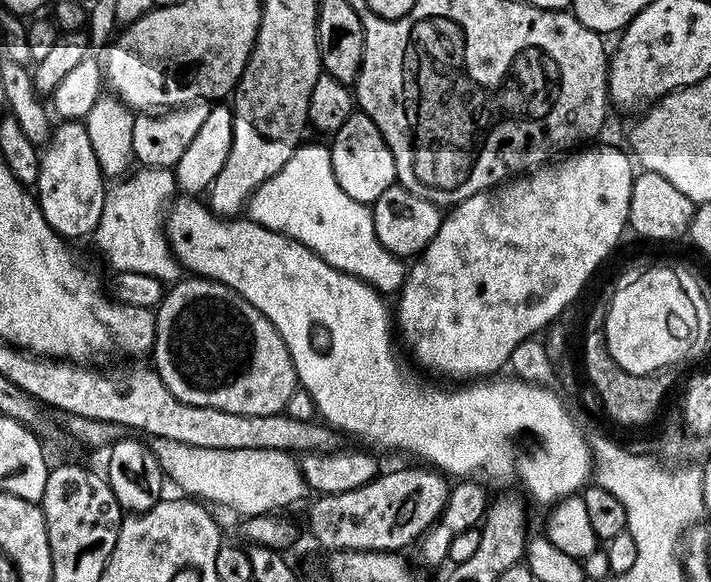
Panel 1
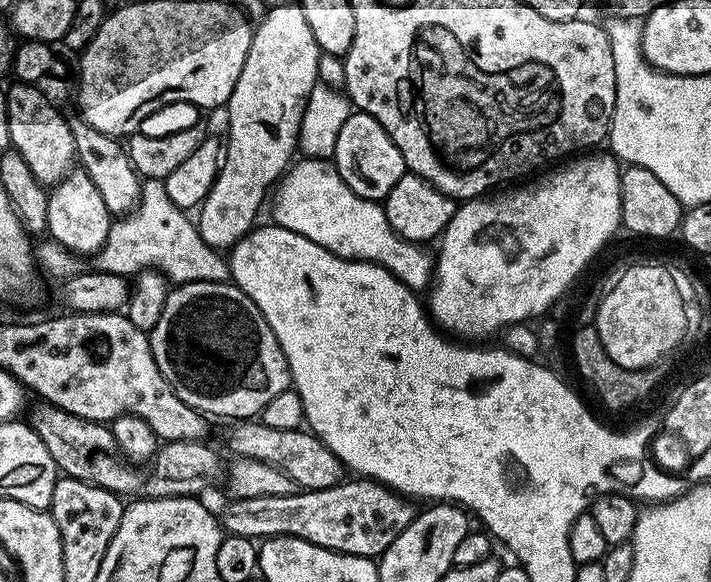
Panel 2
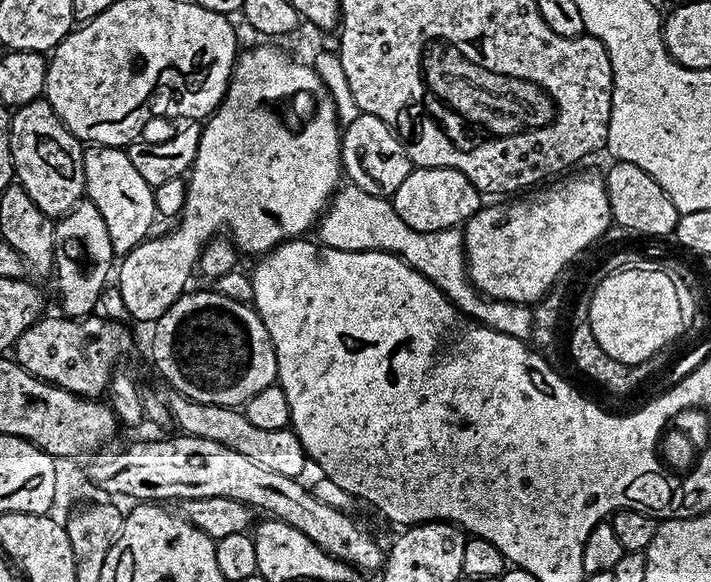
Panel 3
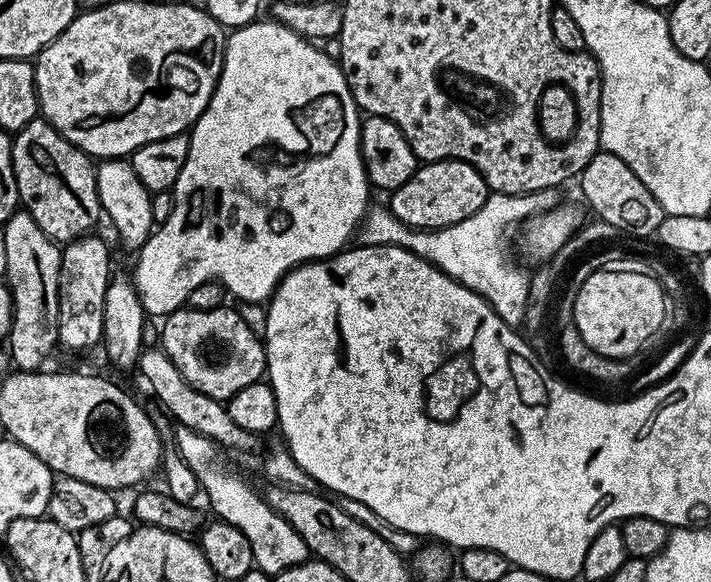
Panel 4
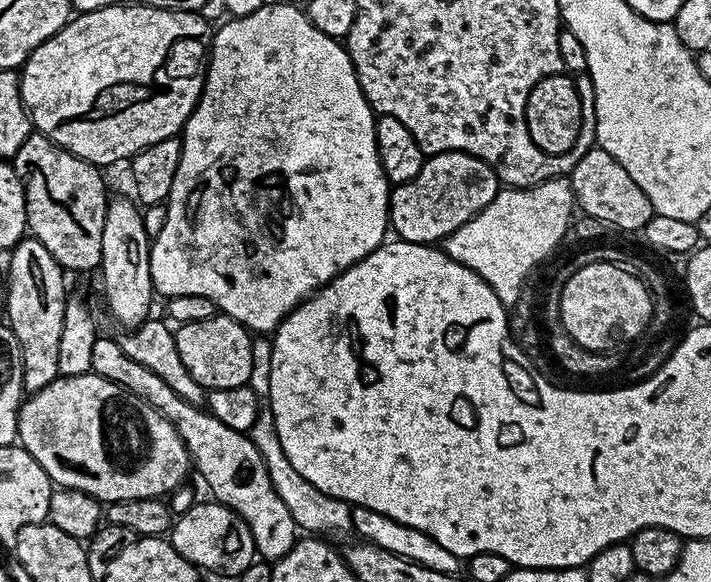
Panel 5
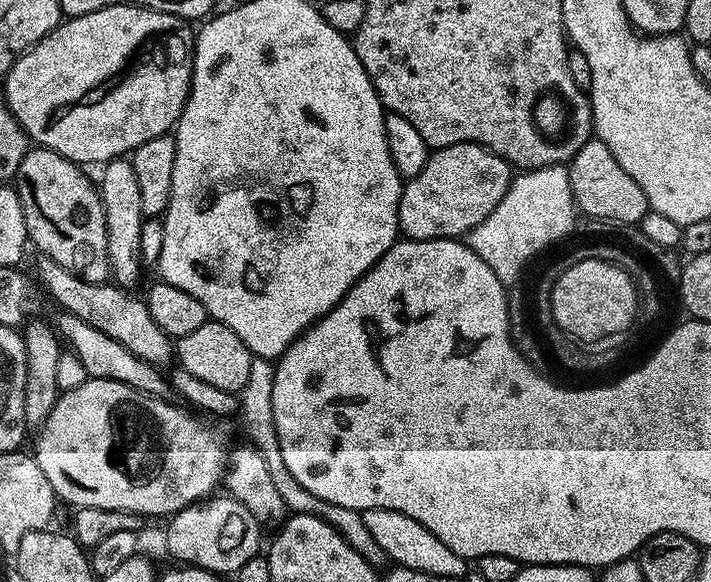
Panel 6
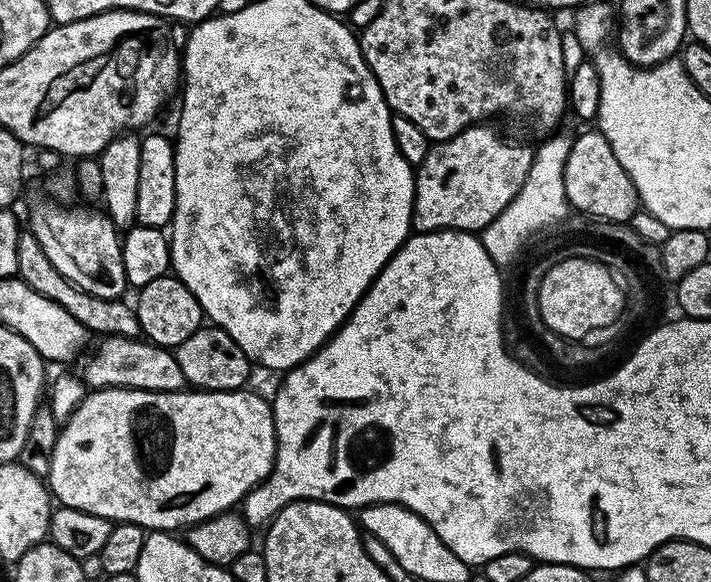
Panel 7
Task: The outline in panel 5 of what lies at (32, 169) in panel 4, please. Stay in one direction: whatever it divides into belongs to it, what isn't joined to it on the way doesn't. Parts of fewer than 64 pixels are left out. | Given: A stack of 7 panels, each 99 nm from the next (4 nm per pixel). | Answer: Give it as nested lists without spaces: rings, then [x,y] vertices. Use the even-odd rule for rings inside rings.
[[[33,131],[26,142],[18,146],[18,154],[11,157],[10,163],[26,194],[27,231],[42,242],[60,267],[69,273],[99,269],[103,220],[110,199],[110,192],[104,189],[104,180],[100,177],[101,169],[67,152],[38,131]]]

